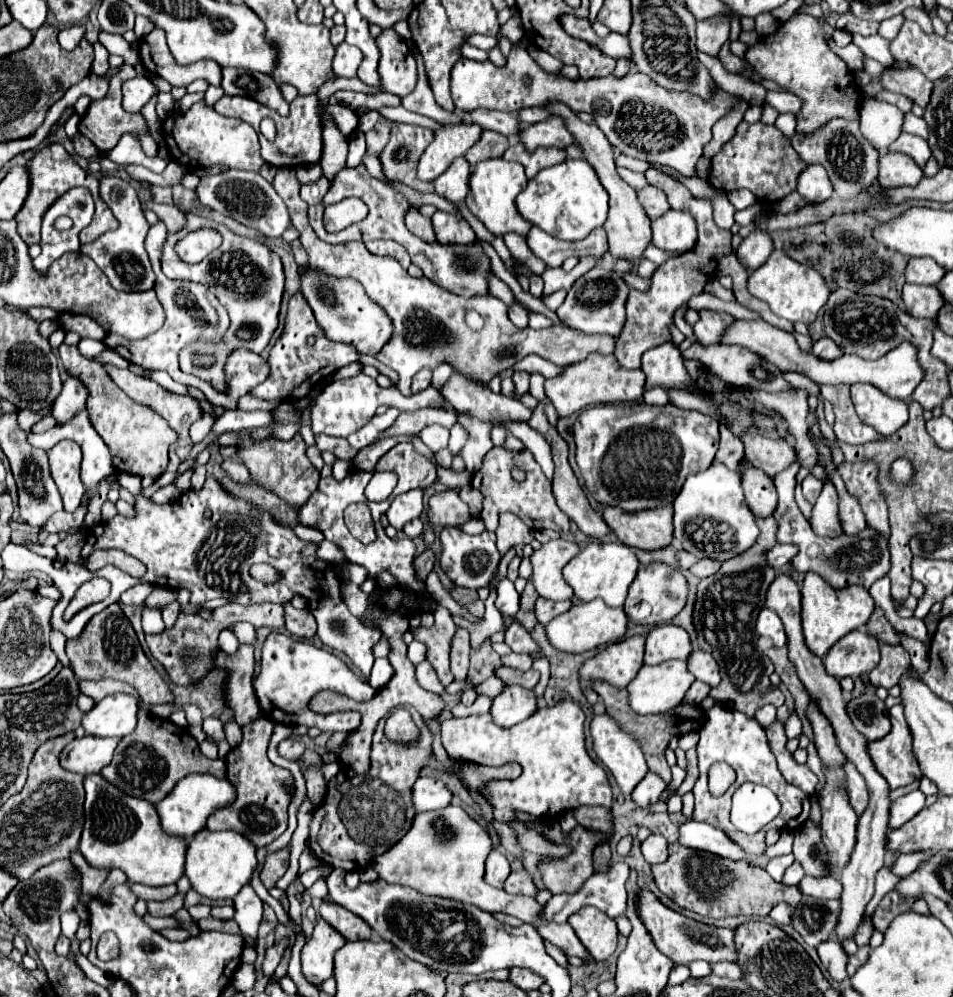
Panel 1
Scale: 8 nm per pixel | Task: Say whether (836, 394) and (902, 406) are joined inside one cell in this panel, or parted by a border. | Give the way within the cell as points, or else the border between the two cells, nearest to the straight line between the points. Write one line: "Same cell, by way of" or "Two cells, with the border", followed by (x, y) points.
Two cells, with the border (849, 386), (856, 413), (862, 420), (862, 423), (872, 427), (880, 435), (885, 436)

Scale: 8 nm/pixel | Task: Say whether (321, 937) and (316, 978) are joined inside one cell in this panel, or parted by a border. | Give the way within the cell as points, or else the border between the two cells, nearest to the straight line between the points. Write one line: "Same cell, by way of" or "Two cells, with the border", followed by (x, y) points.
Same cell, by way of (317, 978)

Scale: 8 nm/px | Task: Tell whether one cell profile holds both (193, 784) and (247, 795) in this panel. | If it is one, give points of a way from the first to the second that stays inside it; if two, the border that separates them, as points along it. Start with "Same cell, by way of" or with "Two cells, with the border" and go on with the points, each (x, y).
Two cells, with the border (206, 828), (210, 815), (235, 801), (235, 796), (237, 796), (235, 787), (227, 778)

